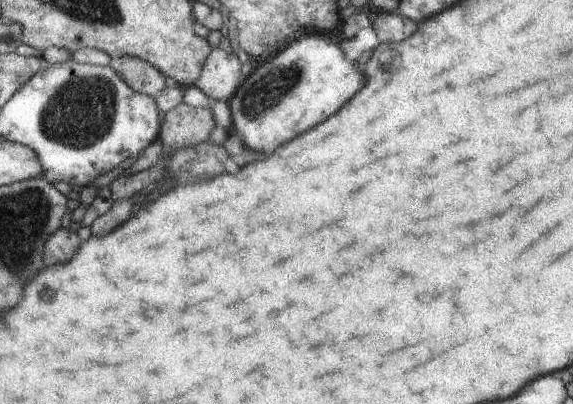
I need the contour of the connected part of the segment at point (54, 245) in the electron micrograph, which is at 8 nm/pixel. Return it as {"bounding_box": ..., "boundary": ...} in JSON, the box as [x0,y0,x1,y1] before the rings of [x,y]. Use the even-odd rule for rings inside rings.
{"bounding_box":[43,228,81,265],"boundary":[[[58,228],[43,247],[44,265],[63,264],[76,255],[81,241],[78,234],[70,229]]]}

